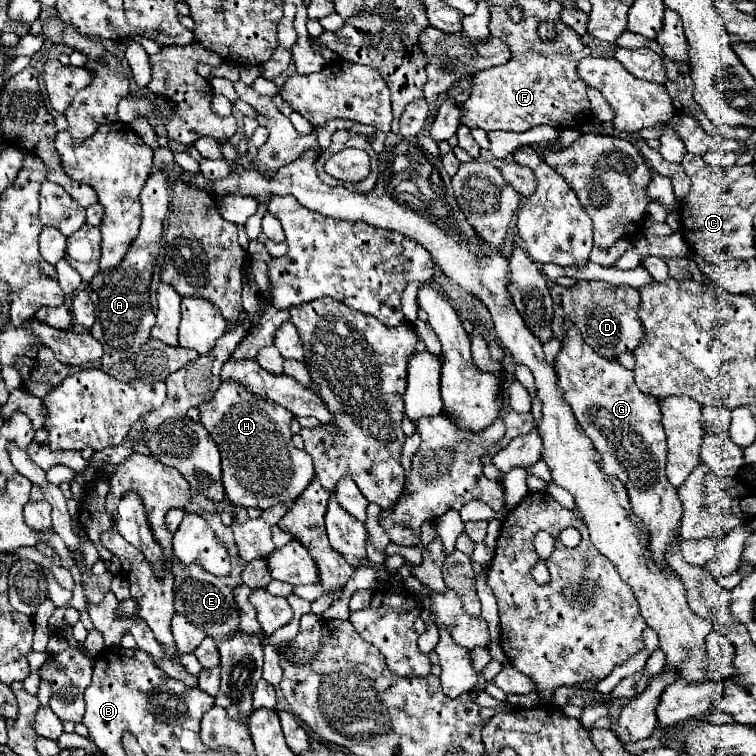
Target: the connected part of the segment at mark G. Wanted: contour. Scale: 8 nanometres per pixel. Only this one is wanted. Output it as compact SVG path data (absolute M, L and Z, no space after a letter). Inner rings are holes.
M569 320L563 322L563 330L565 336L555 358L555 370L559 386L565 390L565 400L601 454L601 470L607 476L617 476L627 486L633 512L649 530L649 550L655 560L667 568L665 548L679 530L683 508L677 488L665 476L667 438L661 424L659 400L643 394L635 386L633 372L623 368L617 360L599 358Z

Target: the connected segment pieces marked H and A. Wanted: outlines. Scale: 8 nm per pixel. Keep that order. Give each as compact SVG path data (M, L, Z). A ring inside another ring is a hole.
M227 380L217 388L213 400L203 402L199 406L199 414L201 414L201 424L205 426L205 430L211 434L211 438L219 446L221 470L223 470L223 488L225 488L227 500L233 506L271 508L279 502L289 504L289 502L295 502L303 494L303 490L313 482L313 478L315 478L313 460L305 450L297 450L293 446L293 440L291 440L293 434L291 434L289 426L291 426L291 420L295 416L287 408L251 394L239 382Z
M155 170L141 190L143 214L141 214L139 234L133 238L121 264L105 272L99 272L87 288L95 304L93 336L103 344L103 350L105 350L103 358L89 366L103 370L105 374L117 378L119 382L131 382L135 378L135 372L133 372L135 354L151 338L149 334L155 324L155 314L151 310L151 300L149 300L149 286L151 286L153 268L159 258L163 220L169 212L169 202L171 202L171 186L167 184L167 176L161 170Z

